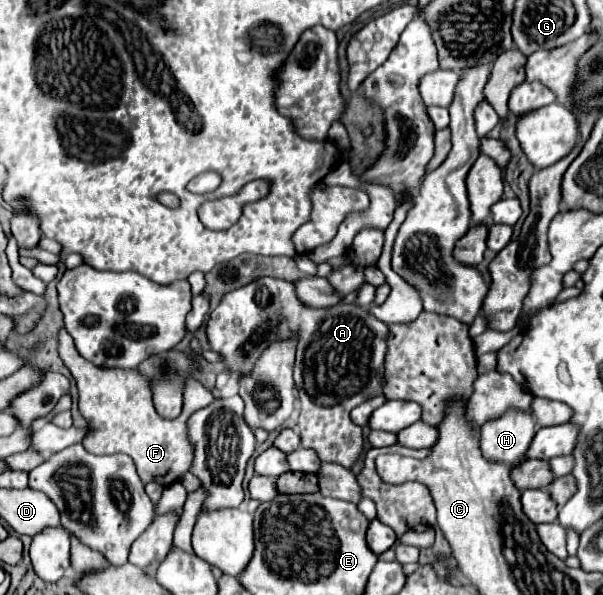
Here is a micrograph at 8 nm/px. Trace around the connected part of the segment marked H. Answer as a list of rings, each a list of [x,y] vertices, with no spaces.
[[[510,411],[494,423],[486,423],[480,435],[480,449],[488,461],[506,463],[510,469],[526,461],[528,447],[534,439],[534,419],[522,411]]]

